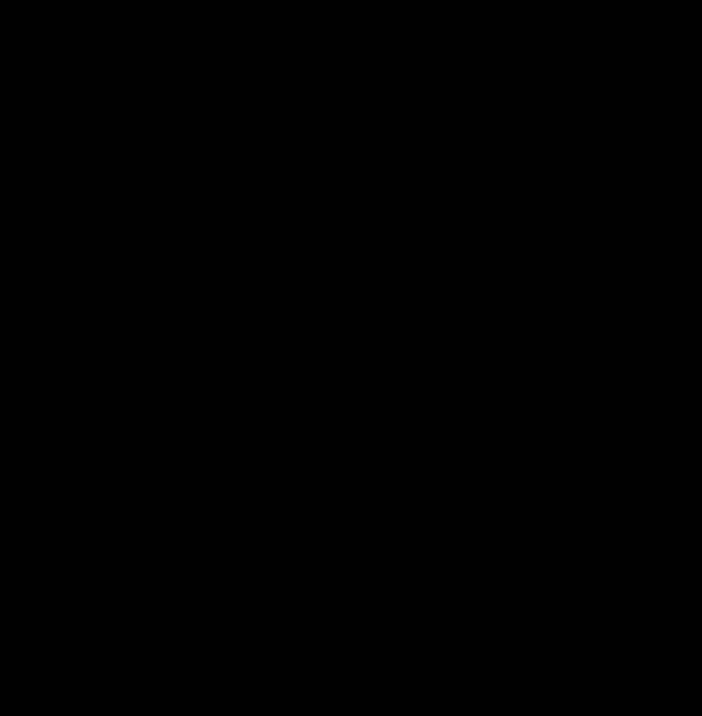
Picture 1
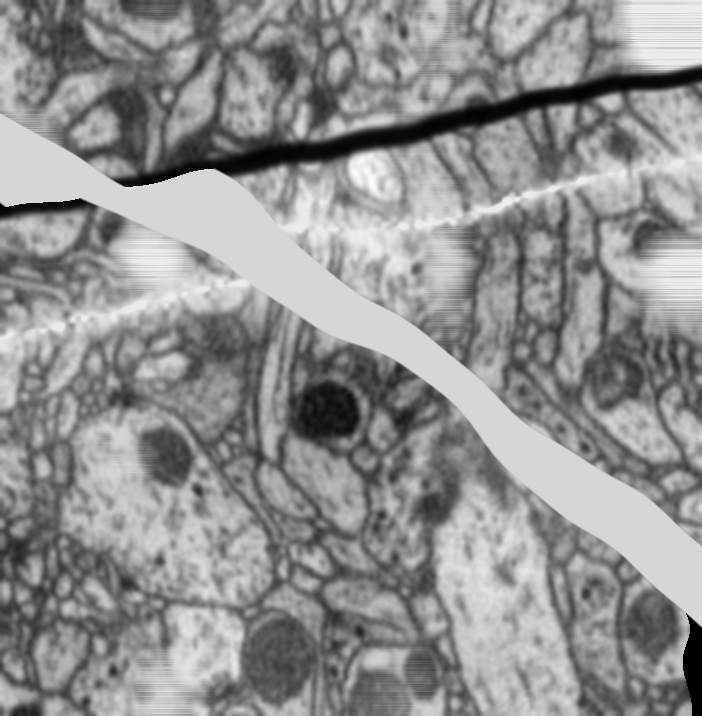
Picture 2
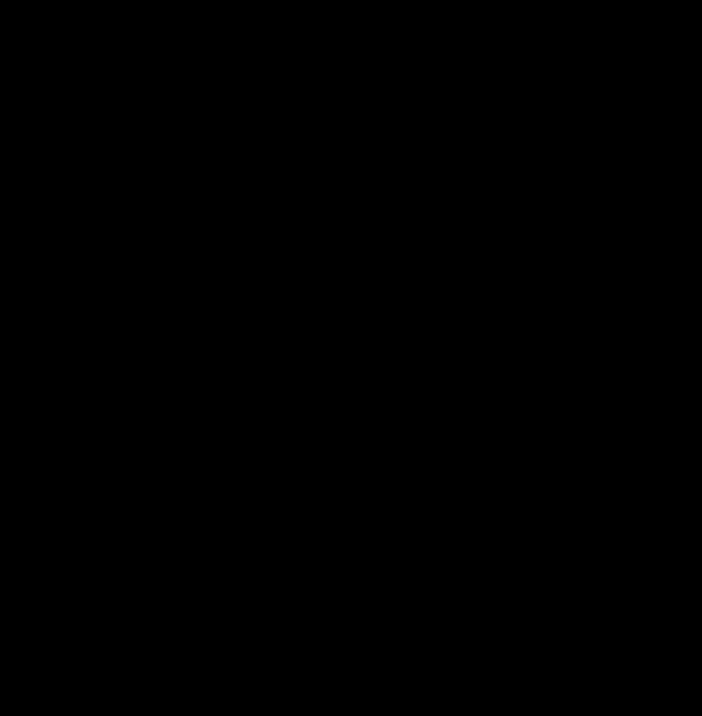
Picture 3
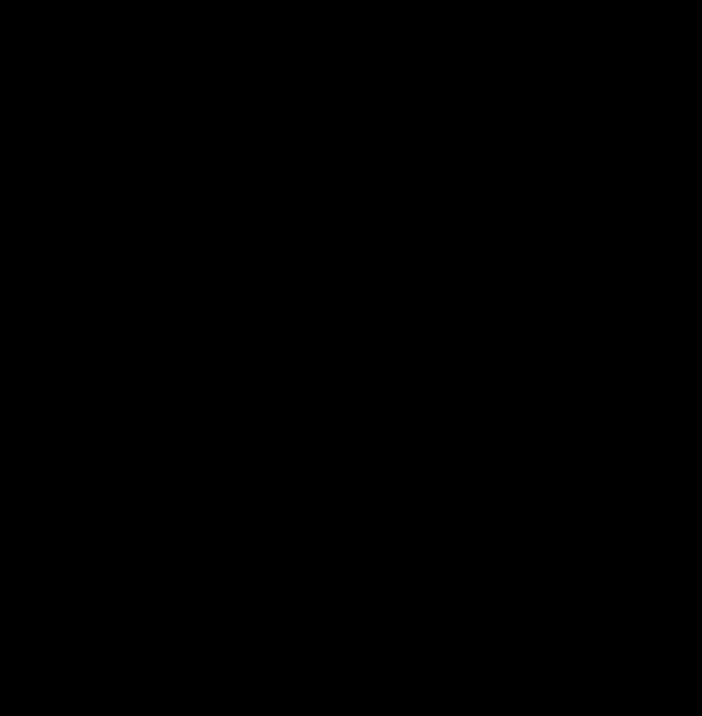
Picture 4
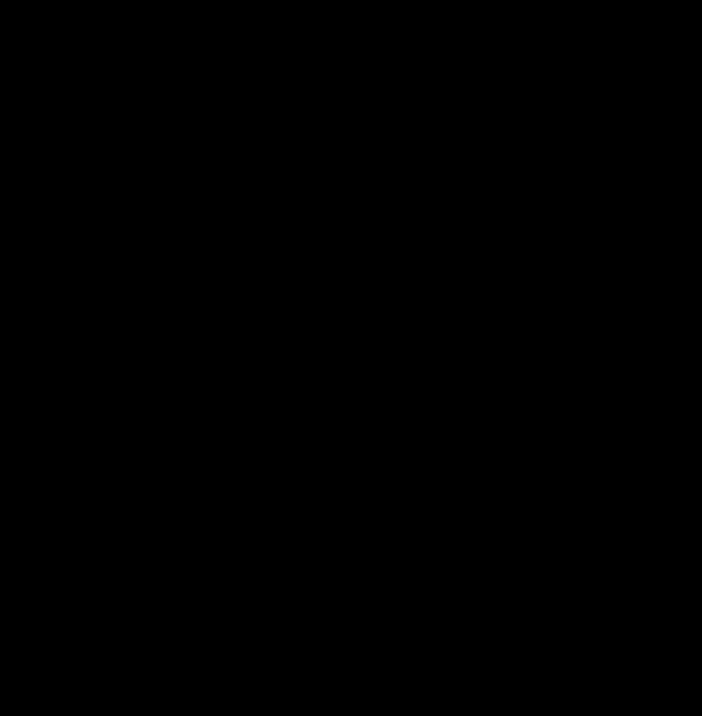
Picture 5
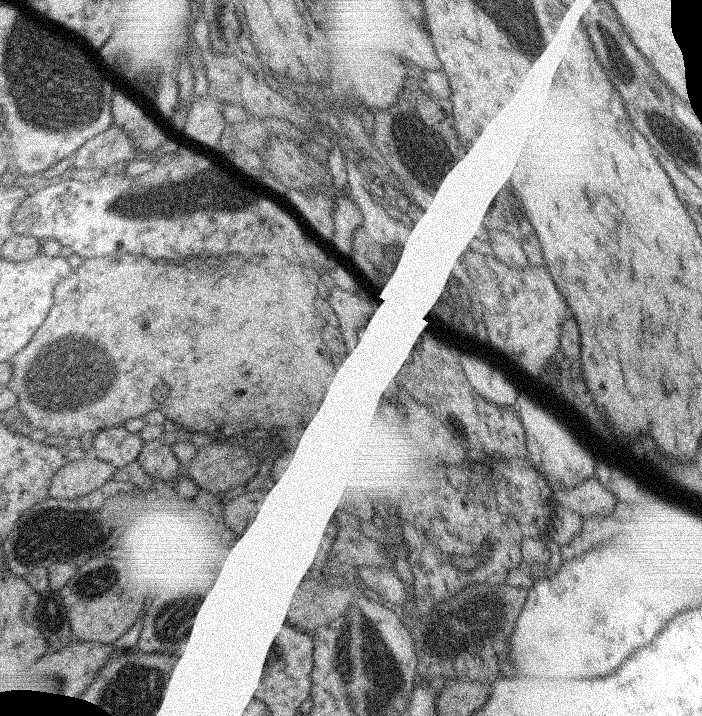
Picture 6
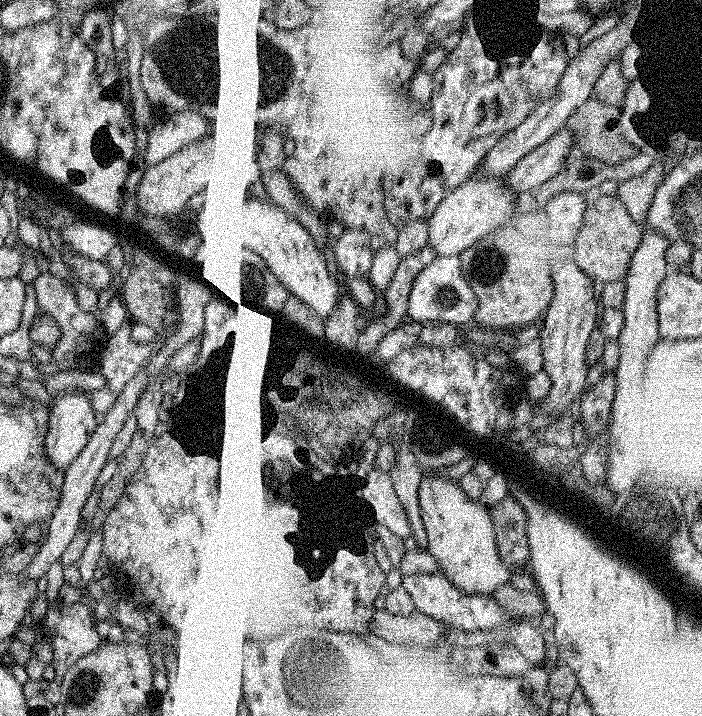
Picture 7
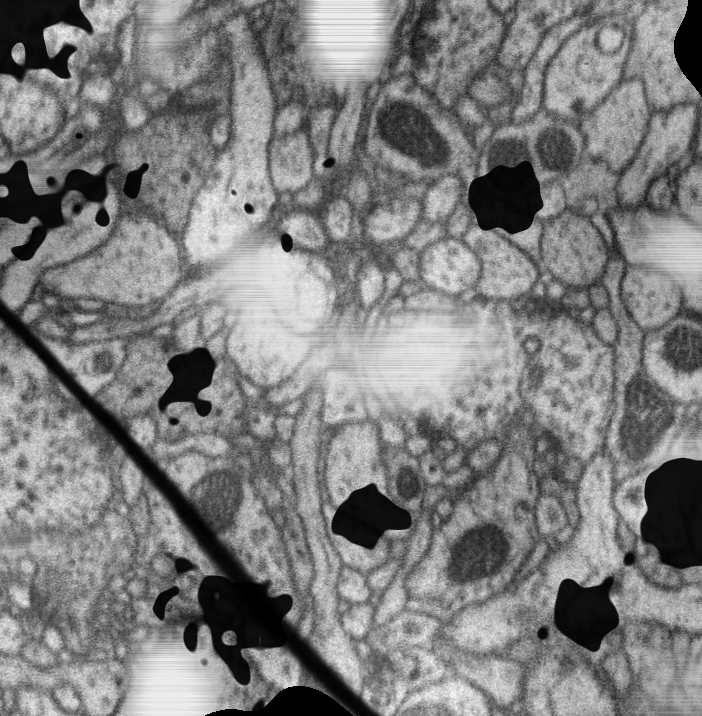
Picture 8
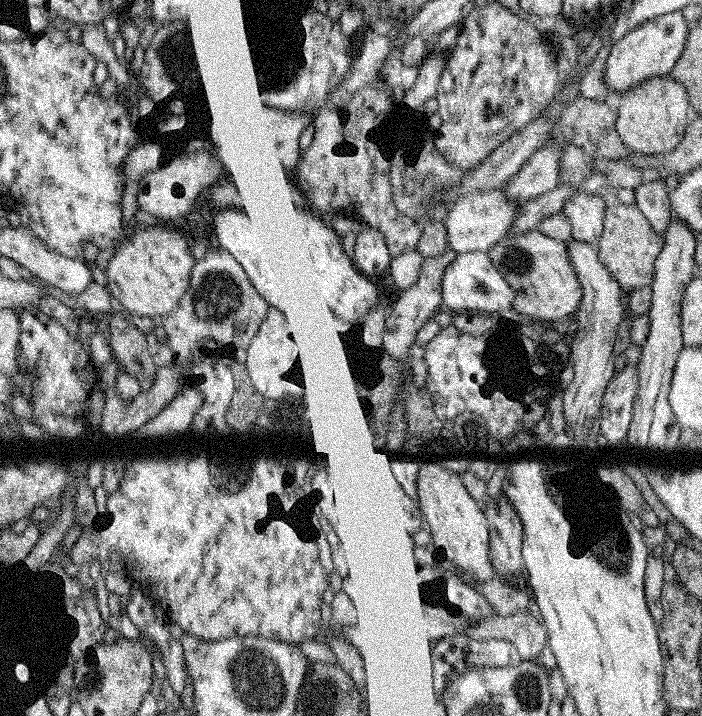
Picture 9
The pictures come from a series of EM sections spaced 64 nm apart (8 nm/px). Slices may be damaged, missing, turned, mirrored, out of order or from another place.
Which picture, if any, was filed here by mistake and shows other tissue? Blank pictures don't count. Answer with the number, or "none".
6

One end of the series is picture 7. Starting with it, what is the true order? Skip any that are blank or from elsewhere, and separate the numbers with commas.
7, 9, 2, 8

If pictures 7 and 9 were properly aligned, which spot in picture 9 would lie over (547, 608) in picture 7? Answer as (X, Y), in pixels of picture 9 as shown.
(538, 608)

